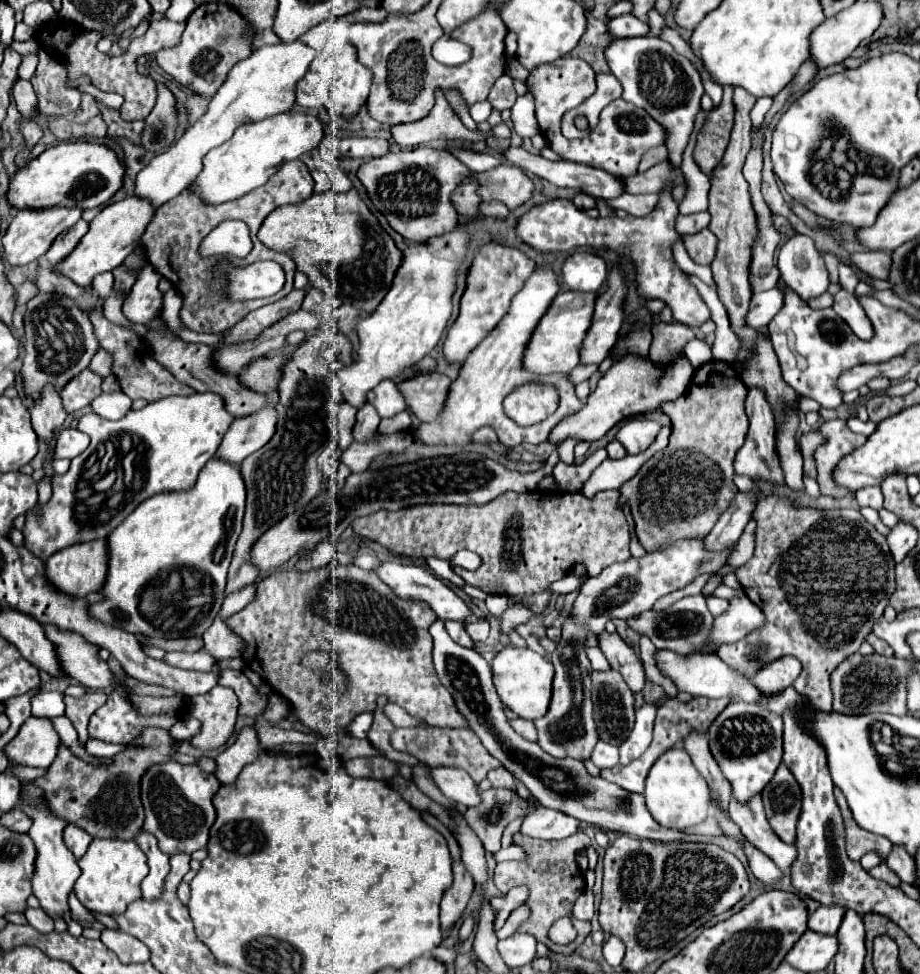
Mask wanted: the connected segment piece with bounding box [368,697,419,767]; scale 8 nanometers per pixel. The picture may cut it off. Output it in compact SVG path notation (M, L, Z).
M378 697L378 709L374 711L374 725L368 733L370 743L382 751L382 755L391 761L399 761L410 767L419 761L413 756L395 751L390 745L390 733L394 731L392 721L388 721L388 715L384 713L384 705L388 705L388 697Z

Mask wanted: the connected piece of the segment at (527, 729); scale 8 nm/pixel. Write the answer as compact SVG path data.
M516 717L516 719L510 719L510 725L512 725L512 729L514 729L518 735L522 735L524 739L536 743L536 737L538 737L538 735L536 735L536 727L534 727L532 721Z

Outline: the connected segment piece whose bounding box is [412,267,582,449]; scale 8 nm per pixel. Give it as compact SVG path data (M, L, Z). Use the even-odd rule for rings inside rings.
M536 267L532 277L528 279L528 283L524 285L524 289L512 299L510 311L502 317L502 321L492 329L492 333L488 333L488 337L476 347L472 349L472 353L466 357L464 365L458 371L456 381L450 383L448 389L448 401L444 401L444 409L440 411L440 415L436 417L436 421L430 423L418 423L418 427L412 429L414 433L414 441L426 447L438 447L438 445L466 445L472 439L472 433L480 427L492 427L500 439L500 443L504 443L506 447L514 449L516 445L522 443L544 443L550 433L550 429L564 419L566 415L576 413L582 403L578 401L578 397L574 395L574 385L566 379L564 373L552 373L546 377L536 377L532 373L524 373L522 369L522 351L536 327L536 323L540 321L540 317L544 315L544 311L548 309L548 305L552 303L552 299L562 291L562 283L558 281L558 275L550 269L550 267ZM524 383L546 383L556 387L560 401L558 401L558 409L554 415L550 415L548 419L530 425L530 427L520 427L516 425L514 419L506 417L502 401L506 395L510 395L516 387L524 385Z

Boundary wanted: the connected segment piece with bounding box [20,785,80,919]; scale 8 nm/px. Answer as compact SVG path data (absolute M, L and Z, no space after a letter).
M28 785L24 787L26 791L26 799L30 799L34 805L28 803L20 803L22 811L28 813L34 821L34 825L30 827L30 837L36 843L38 849L38 859L36 859L36 871L32 875L32 891L40 901L40 907L52 917L52 919L62 919L64 913L68 911L68 895L72 893L72 887L76 883L76 877L80 875L80 867L78 867L78 859L72 857L72 853L68 853L68 847L64 845L64 829L66 829L66 821L64 819L56 819L42 803L42 793L40 789Z

